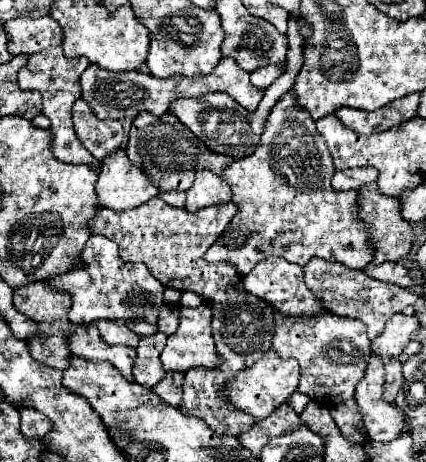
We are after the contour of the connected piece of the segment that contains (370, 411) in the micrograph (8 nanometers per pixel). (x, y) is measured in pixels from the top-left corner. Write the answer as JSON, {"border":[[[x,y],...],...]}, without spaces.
{"border":[[[372,357],[366,375],[356,387],[358,409],[364,415],[364,427],[370,441],[392,441],[404,433],[404,417],[398,407],[382,399],[384,365],[380,357]]]}

